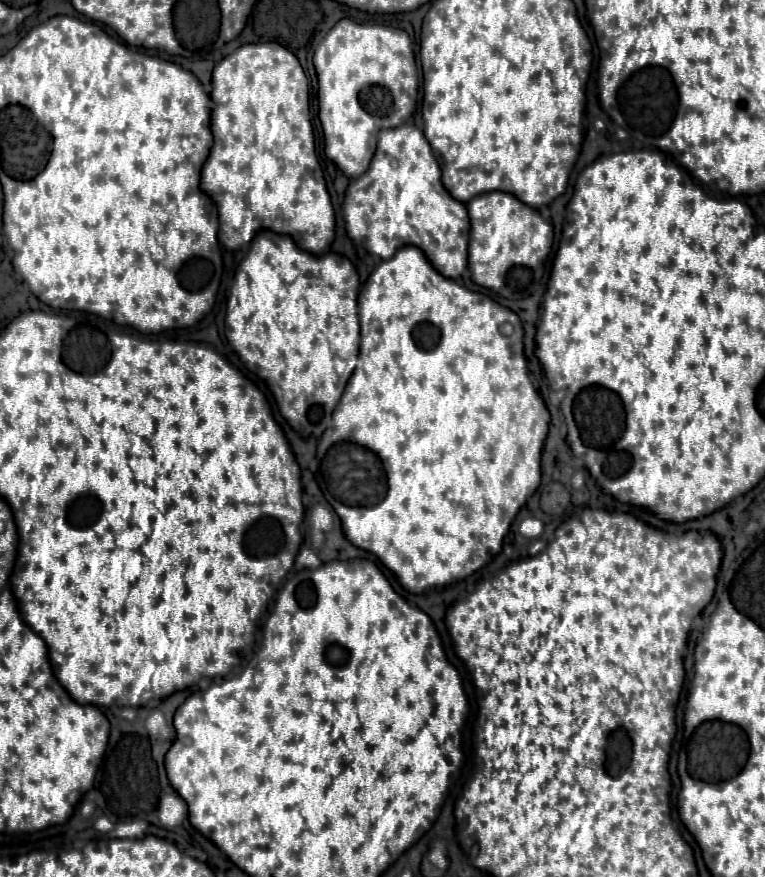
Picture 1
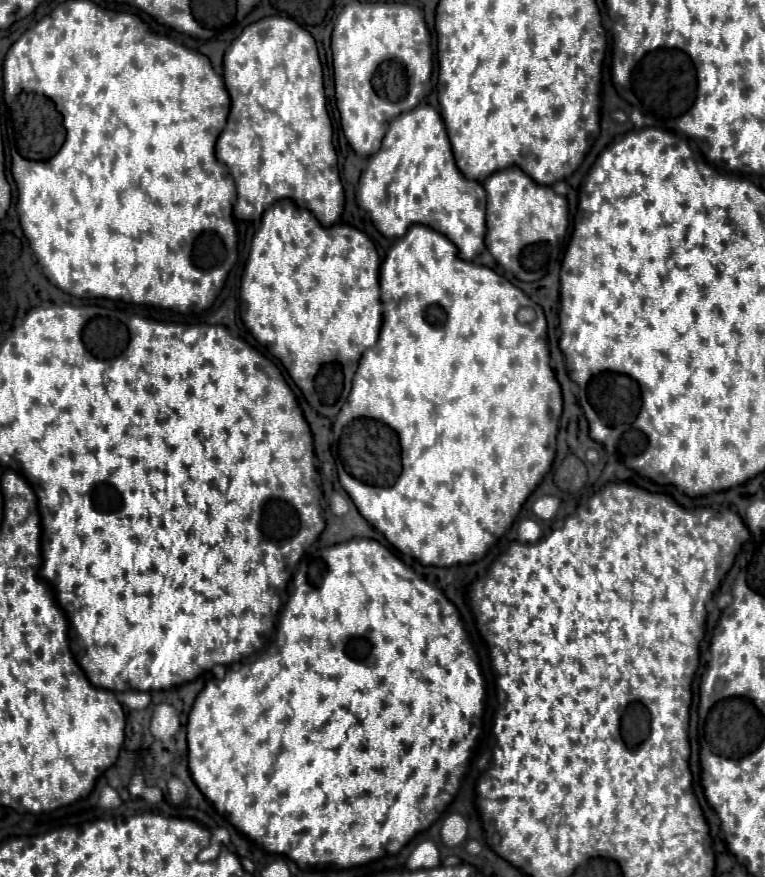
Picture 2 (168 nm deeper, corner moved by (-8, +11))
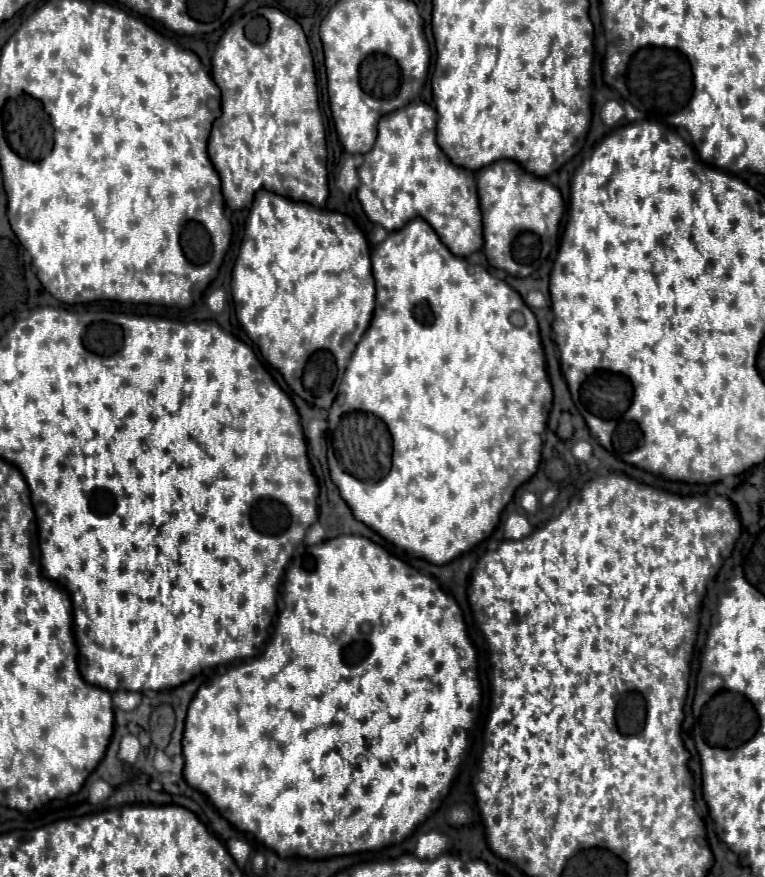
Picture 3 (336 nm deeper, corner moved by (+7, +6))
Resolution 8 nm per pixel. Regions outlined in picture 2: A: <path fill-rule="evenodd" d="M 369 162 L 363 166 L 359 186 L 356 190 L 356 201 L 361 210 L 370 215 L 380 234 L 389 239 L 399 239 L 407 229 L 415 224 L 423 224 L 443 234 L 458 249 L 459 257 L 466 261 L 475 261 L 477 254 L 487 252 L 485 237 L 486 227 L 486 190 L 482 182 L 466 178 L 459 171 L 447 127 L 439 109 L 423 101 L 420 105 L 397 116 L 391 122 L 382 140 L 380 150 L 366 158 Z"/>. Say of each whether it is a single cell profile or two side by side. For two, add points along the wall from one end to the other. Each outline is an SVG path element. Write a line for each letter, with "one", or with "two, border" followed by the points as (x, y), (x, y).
A: one

